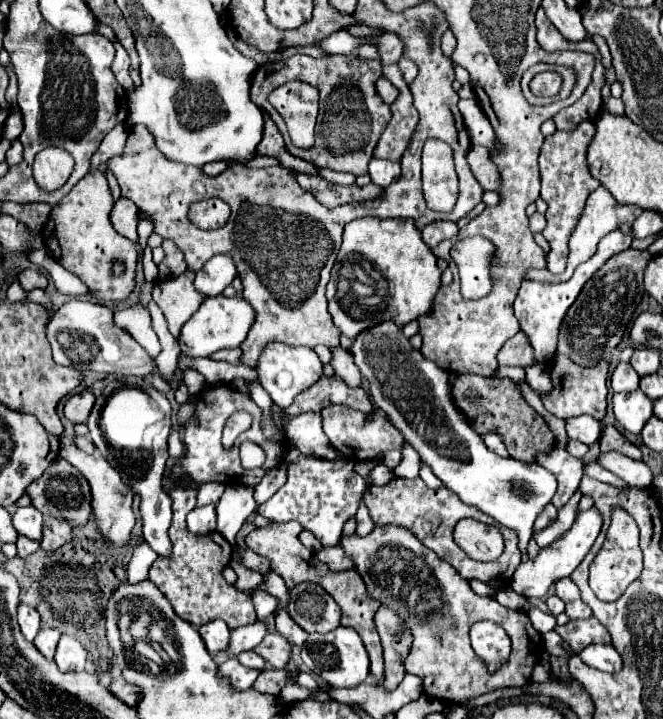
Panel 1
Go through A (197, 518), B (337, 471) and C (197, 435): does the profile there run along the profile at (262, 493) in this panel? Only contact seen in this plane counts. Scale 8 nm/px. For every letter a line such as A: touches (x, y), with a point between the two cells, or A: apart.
A: apart
B: touches (280, 487)
C: touches (269, 469)

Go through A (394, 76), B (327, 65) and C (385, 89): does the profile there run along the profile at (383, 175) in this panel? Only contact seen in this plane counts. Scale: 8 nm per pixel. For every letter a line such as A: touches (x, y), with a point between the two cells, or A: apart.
A: touches (385, 158)
B: touches (367, 165)
C: apart

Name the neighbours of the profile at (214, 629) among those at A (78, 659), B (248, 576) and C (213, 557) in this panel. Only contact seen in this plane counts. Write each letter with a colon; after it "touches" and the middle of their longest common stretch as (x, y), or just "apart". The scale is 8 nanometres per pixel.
A: apart
B: apart
C: touches (216, 619)

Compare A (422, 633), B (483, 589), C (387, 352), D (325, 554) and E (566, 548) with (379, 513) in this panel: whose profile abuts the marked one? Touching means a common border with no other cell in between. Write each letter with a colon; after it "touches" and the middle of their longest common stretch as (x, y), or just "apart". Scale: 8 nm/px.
A: touches (426, 546)
B: touches (484, 582)
C: touches (486, 513)
D: apart
E: touches (513, 573)

